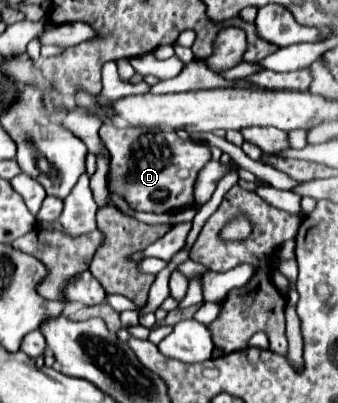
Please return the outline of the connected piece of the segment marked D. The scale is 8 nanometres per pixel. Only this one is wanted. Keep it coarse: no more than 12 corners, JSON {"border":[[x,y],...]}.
{"border":[[175,131],[99,133],[109,187],[135,211],[193,205],[205,143]]}

